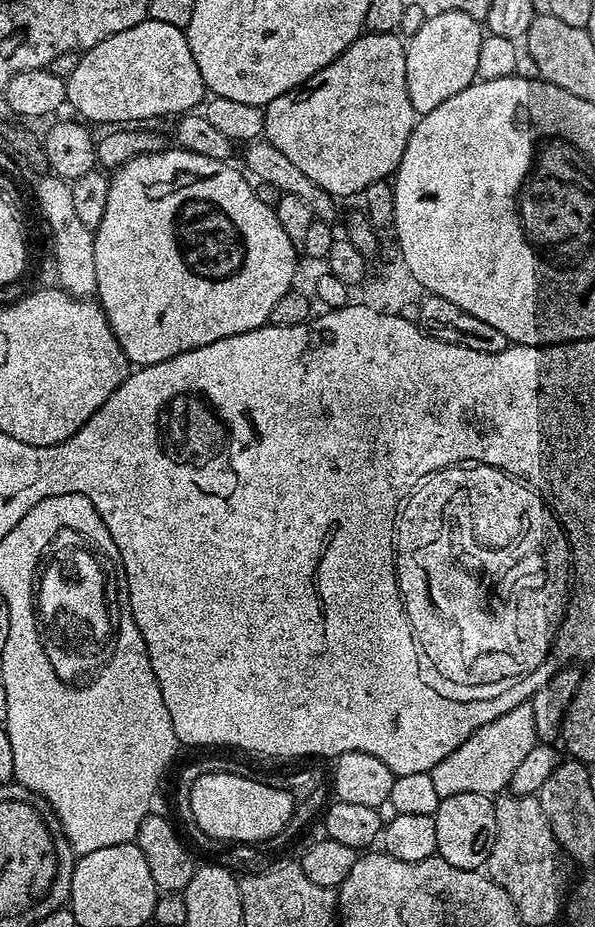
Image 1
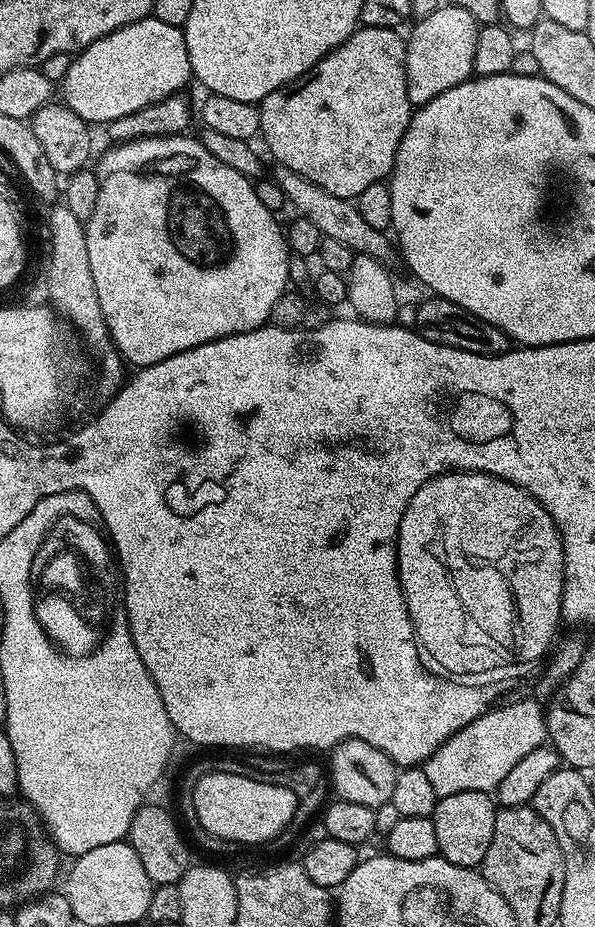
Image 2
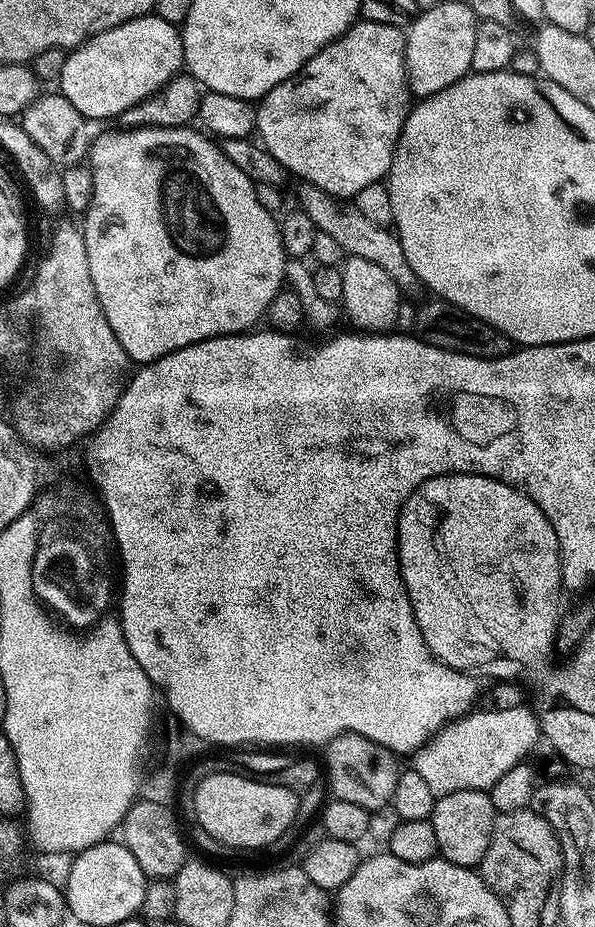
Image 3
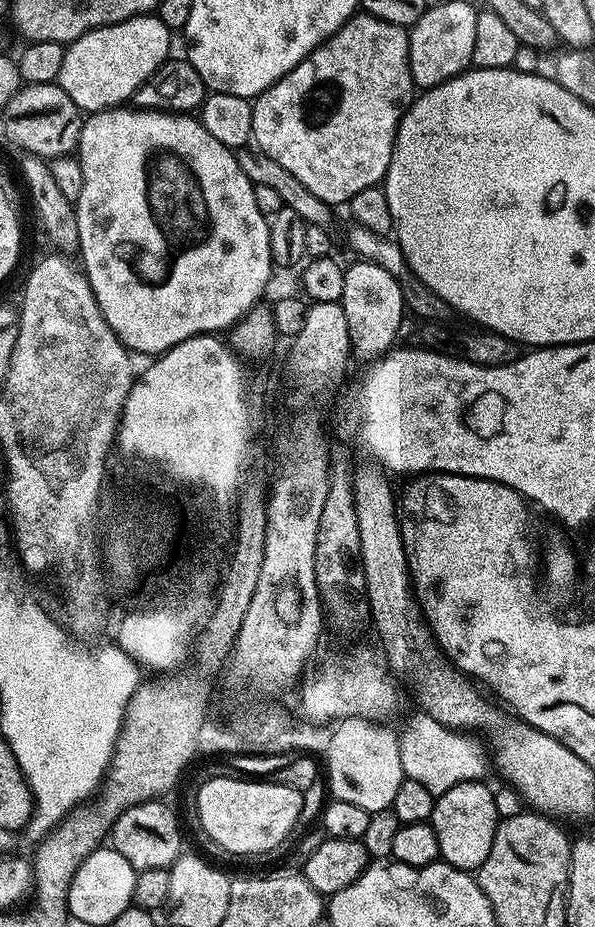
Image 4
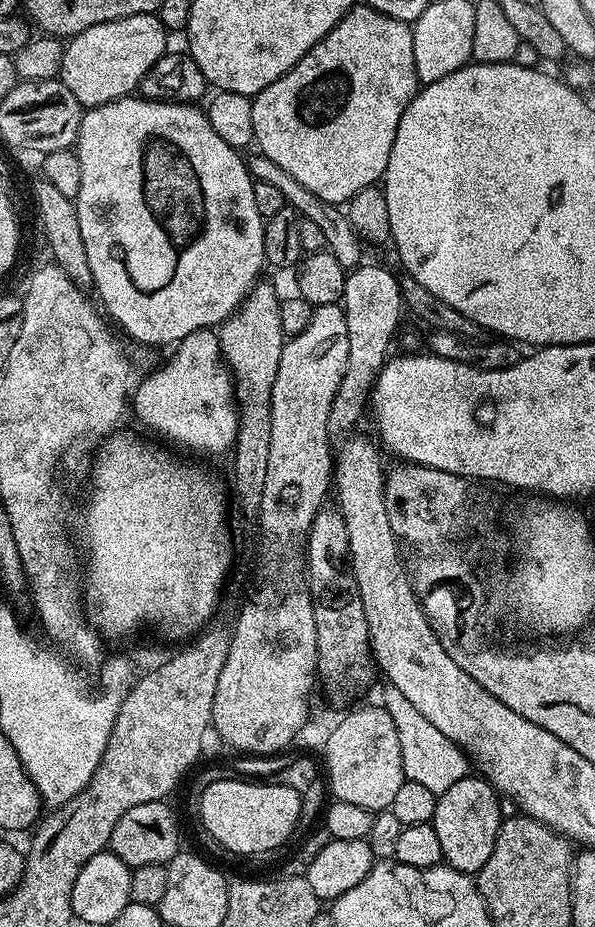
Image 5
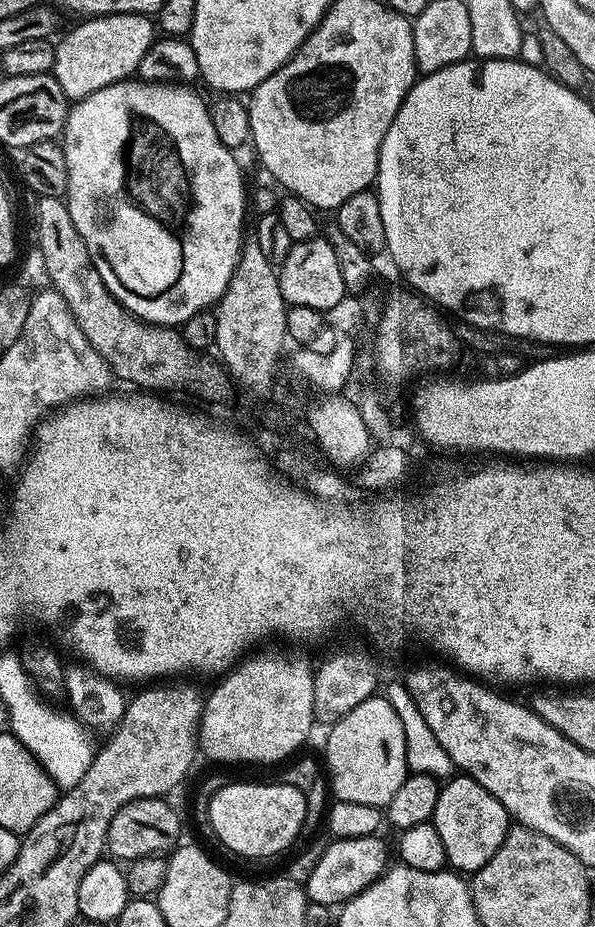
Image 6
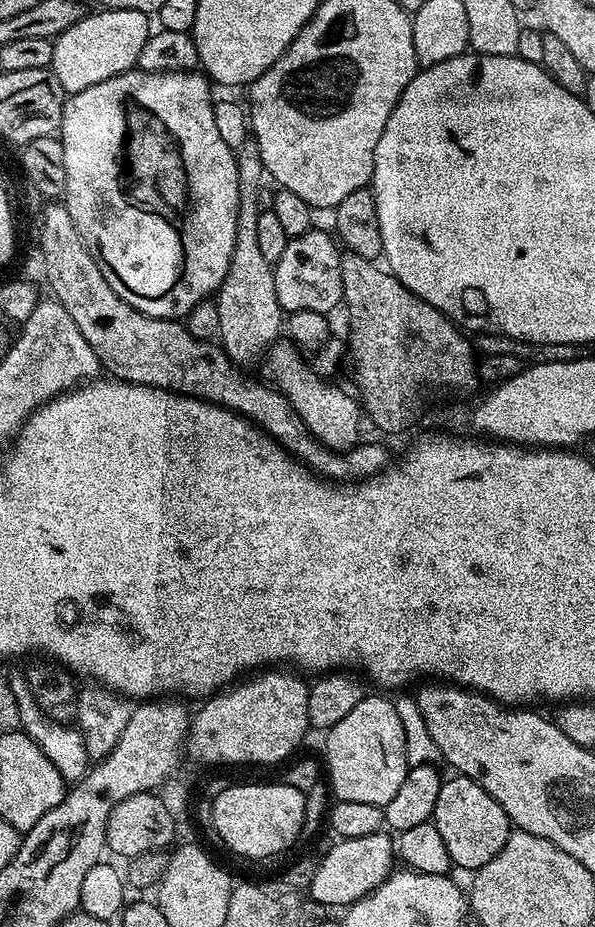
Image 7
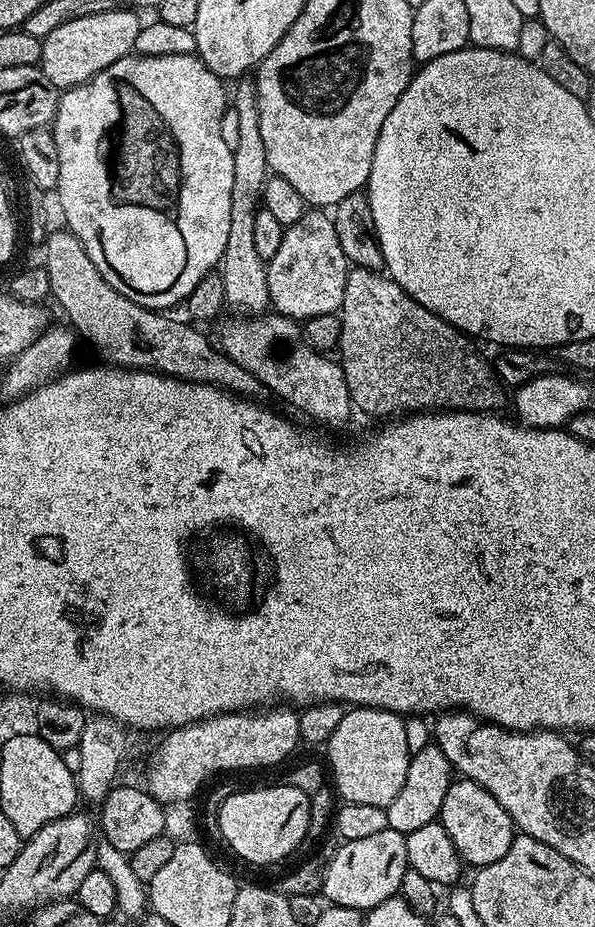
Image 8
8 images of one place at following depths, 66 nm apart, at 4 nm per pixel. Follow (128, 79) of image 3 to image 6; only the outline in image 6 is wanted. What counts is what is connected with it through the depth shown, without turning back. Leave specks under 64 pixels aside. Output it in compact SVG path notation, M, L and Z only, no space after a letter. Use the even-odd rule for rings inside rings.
M135 12L93 16L62 36L56 44L56 57L51 75L56 77L58 86L62 86L69 101L75 102L86 99L96 90L117 84L120 80L135 77L136 67L142 62L146 50L150 50L152 41L157 39L158 32L149 17L139 16Z

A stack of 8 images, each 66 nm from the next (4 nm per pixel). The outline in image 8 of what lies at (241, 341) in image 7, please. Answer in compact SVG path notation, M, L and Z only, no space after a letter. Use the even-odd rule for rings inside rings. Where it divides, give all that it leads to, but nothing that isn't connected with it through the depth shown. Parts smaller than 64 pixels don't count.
M244 78L239 81L236 88L236 97L231 97L230 108L238 114L238 146L232 148L234 158L234 190L230 194L230 234L226 237L226 250L222 254L218 271L222 278L224 287L224 302L229 309L237 308L240 314L260 314L269 307L268 283L266 274L268 269L266 261L258 255L254 247L254 218L262 207L264 195L264 183L260 180L260 168L269 168L266 158L266 145L262 142L262 130L258 122L258 94L256 93L256 82L252 78Z

